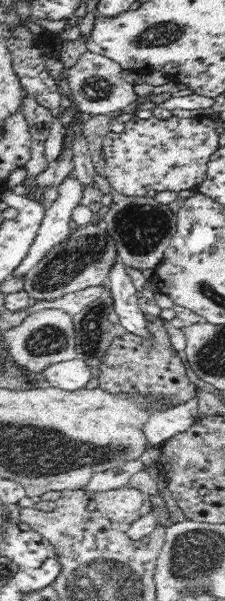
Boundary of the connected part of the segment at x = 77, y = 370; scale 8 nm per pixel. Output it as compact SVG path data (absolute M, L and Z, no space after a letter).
M77 358L50 365L43 373L52 387L65 391L83 389L92 379L88 365Z

